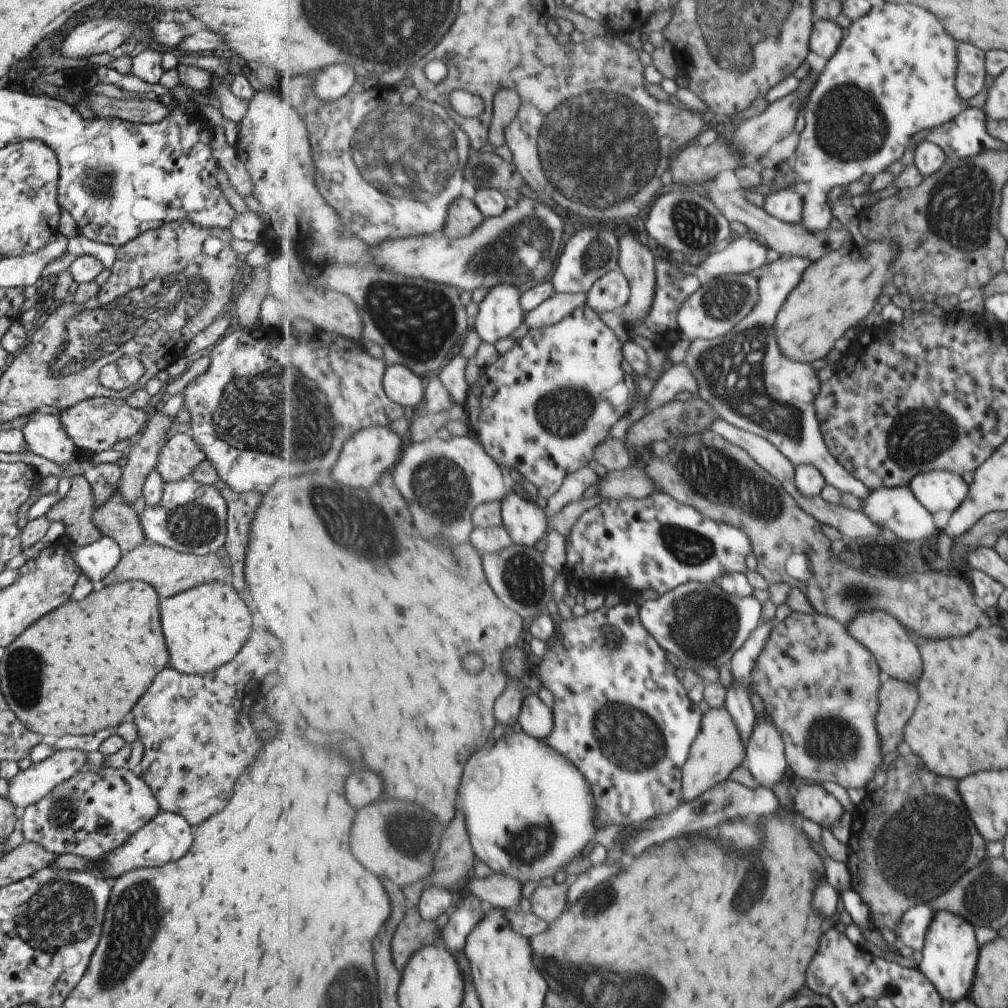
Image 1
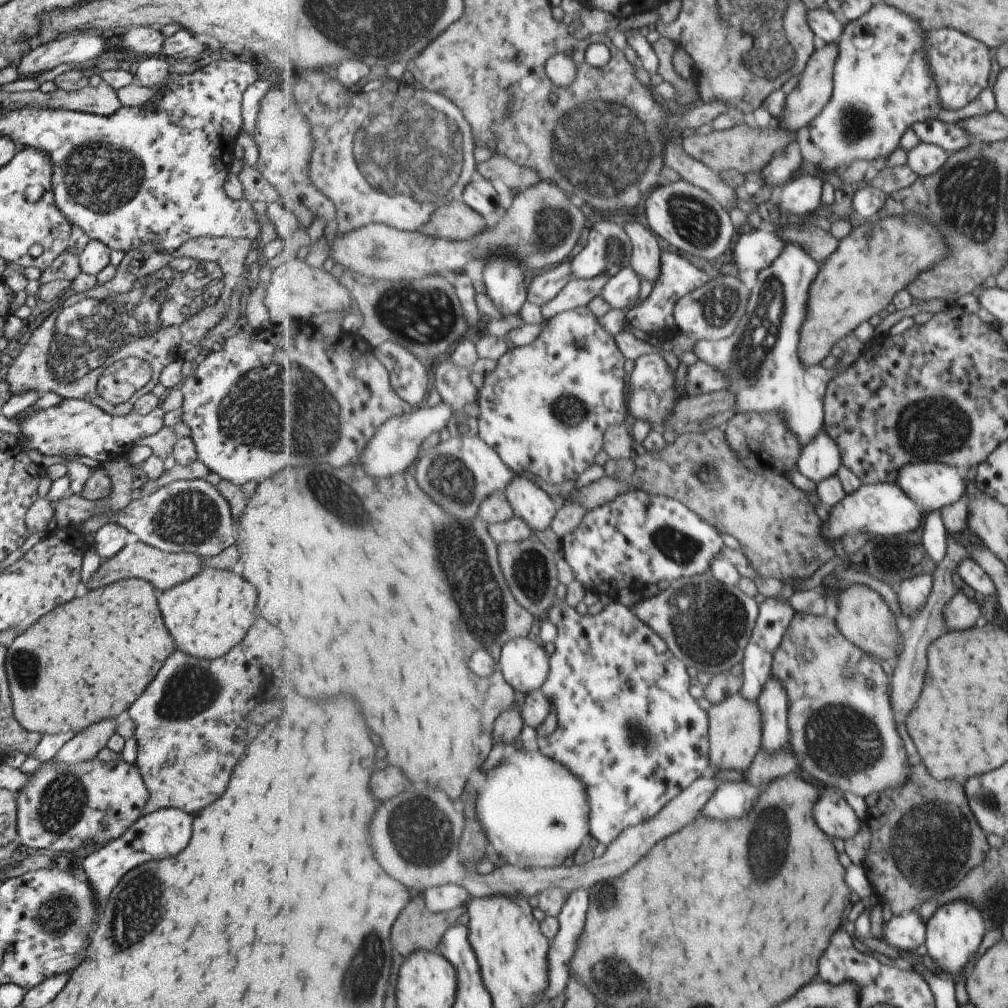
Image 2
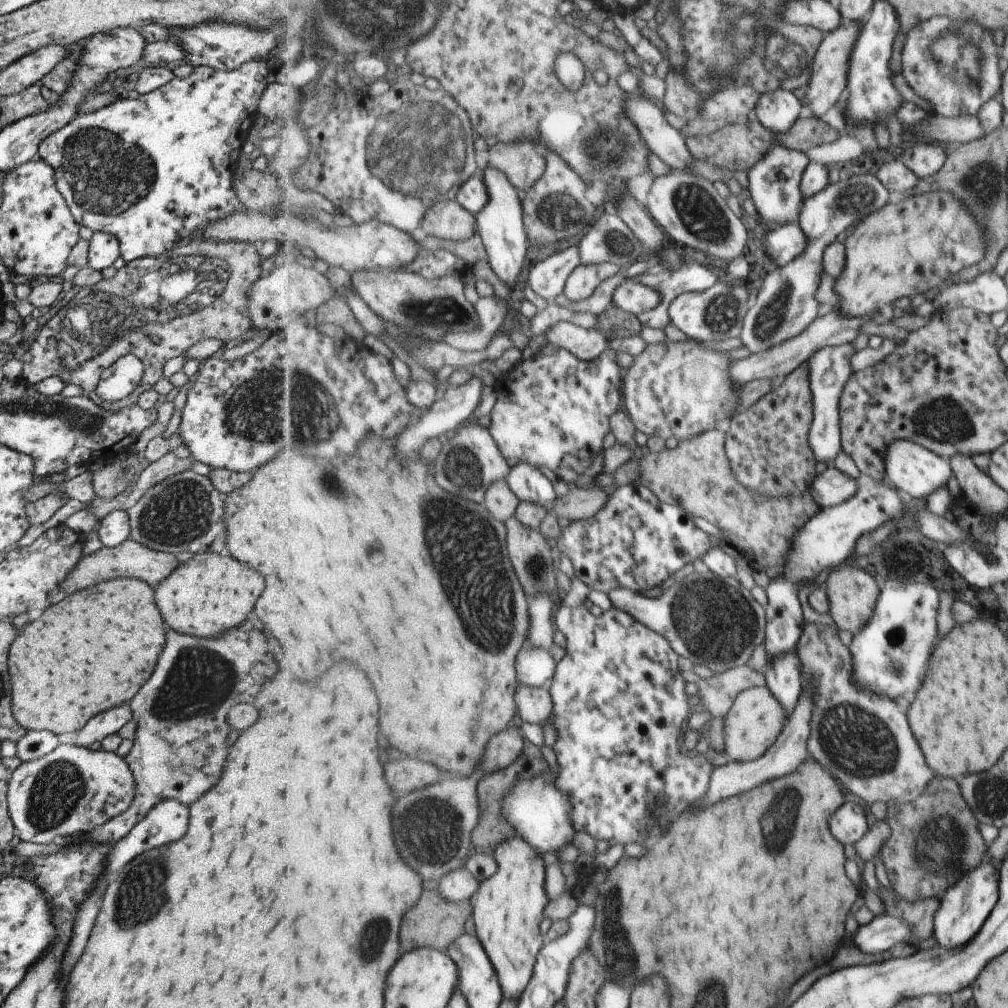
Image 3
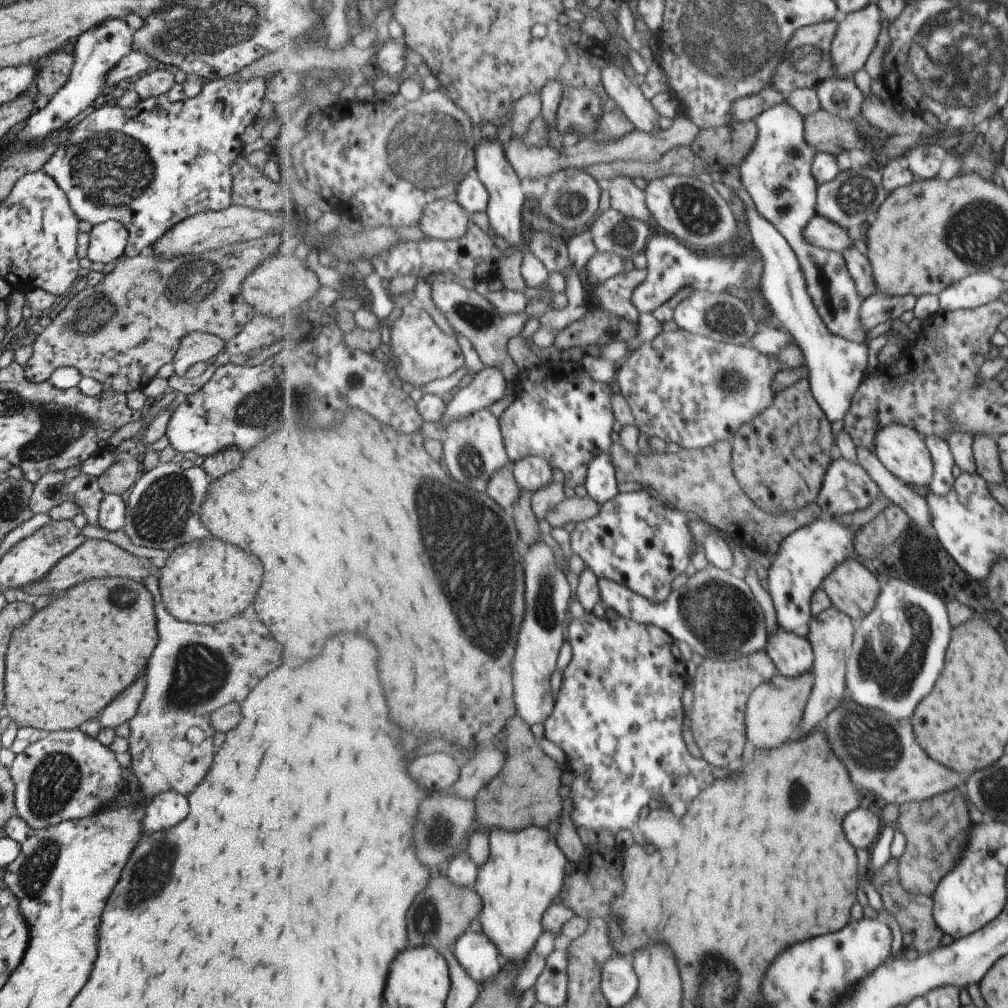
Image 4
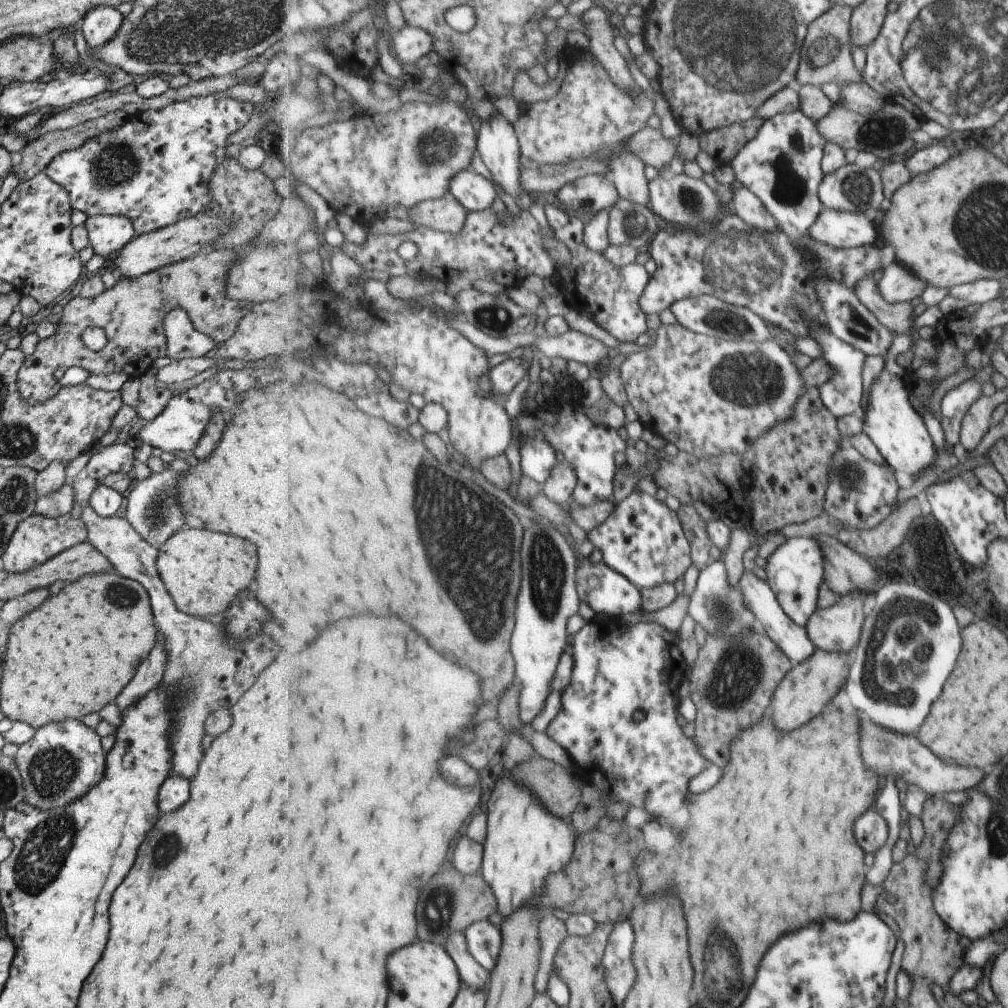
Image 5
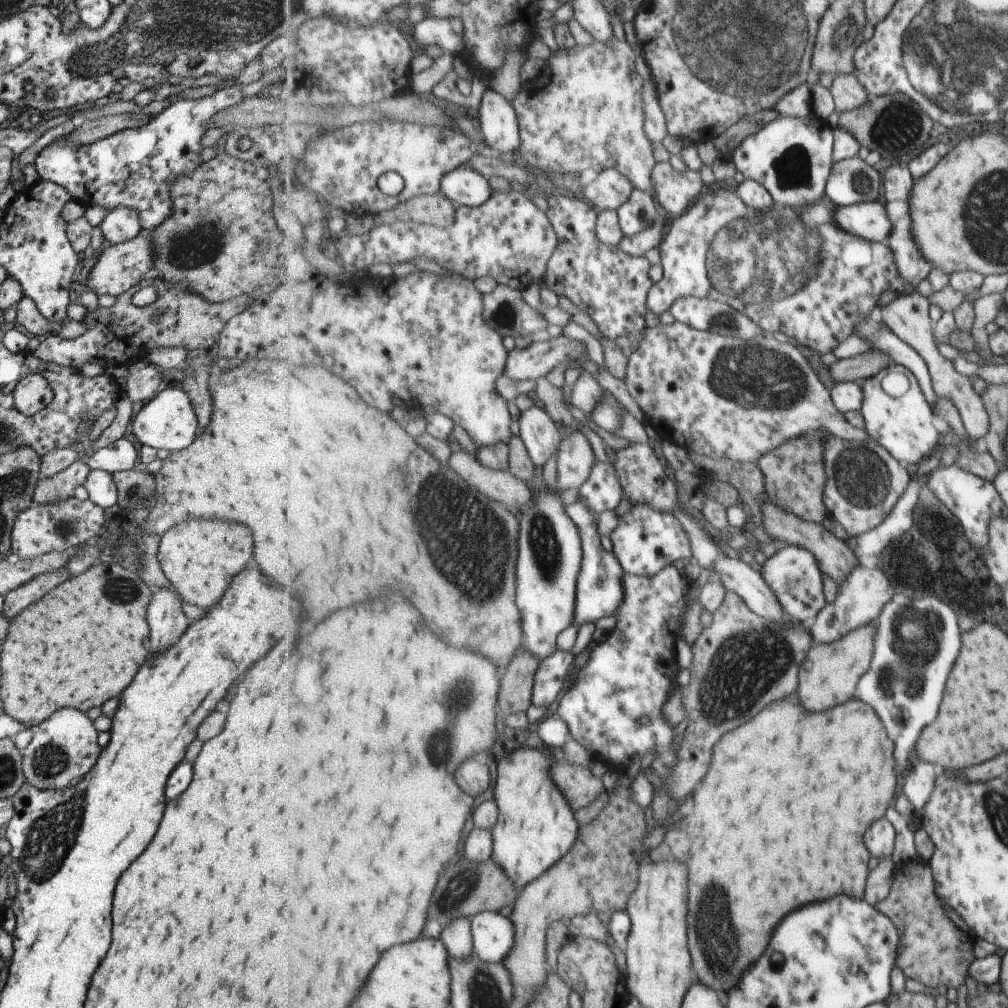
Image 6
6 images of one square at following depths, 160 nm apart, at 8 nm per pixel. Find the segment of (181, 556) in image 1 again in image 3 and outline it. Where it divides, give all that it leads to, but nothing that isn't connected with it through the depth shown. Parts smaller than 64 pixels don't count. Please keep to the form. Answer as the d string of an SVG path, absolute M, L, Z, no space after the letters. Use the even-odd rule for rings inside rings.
M127 538L114 547L102 546L92 553L79 557L79 560L72 566L60 582L60 591L65 595L70 595L76 590L93 586L95 583L116 578L132 578L147 584L158 584L175 567L178 566L174 555L148 549L146 546Z

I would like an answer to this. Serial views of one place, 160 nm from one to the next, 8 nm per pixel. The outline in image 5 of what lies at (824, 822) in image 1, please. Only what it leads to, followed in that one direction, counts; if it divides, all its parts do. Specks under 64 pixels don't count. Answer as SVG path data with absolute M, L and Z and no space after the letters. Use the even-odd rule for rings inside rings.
M871 808L855 824L855 834L859 838L859 844L867 852L872 852L875 855L878 850L881 850L887 844L887 840L889 840L887 819L875 808Z

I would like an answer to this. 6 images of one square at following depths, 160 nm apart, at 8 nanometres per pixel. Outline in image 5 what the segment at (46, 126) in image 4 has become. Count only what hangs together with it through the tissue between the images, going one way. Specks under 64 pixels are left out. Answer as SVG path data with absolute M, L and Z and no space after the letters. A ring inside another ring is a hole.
M97 5L87 9L82 16L81 32L87 48L97 48L119 28L122 15L109 5Z

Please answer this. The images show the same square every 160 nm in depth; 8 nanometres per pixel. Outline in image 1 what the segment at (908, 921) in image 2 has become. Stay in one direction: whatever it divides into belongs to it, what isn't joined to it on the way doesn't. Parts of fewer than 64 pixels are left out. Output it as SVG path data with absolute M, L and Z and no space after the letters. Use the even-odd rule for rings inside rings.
M928 904L911 907L896 926L895 935L901 945L922 952L926 945L926 934L936 917L936 912Z

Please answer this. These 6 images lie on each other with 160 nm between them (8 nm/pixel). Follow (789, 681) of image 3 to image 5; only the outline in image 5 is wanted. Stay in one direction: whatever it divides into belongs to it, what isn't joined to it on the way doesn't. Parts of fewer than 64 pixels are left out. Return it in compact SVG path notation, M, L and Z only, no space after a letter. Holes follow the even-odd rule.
M744 571L739 586L742 588L746 606L753 611L757 618L757 624L770 634L770 637L784 650L793 663L807 660L816 650L816 646L809 638L806 627L799 626L787 611L781 606L779 599L767 580L761 580L752 571Z

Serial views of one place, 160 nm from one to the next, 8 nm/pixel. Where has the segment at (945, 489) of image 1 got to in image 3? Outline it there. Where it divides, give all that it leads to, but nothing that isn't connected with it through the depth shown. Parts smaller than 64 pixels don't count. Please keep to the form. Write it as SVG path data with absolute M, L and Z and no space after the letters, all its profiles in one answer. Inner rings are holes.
M894 439L886 452L886 474L890 485L904 490L913 498L926 500L934 490L948 483L953 471L949 459L929 450L925 445L911 439Z

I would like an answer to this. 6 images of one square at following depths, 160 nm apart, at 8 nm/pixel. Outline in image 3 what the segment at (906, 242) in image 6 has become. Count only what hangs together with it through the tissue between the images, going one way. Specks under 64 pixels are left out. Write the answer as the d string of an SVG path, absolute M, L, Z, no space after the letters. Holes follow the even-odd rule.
M832 311L824 316L819 316L795 338L786 340L770 349L759 351L757 354L749 356L749 358L732 360L732 367L730 368L732 381L737 386L741 386L741 384L746 385L754 379L784 380L790 374L793 374L803 363L809 362L810 358L818 350L828 346L834 347L847 343L851 344L857 338L858 330L863 328L865 322L873 321L872 319L876 314L850 317L849 315Z

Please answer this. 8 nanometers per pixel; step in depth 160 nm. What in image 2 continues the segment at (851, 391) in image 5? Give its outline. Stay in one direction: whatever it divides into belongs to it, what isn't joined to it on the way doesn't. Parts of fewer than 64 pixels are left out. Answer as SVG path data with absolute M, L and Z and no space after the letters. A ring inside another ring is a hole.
M826 428L811 444L804 446L797 464L797 470L815 485L838 475L842 468L841 452L837 442L827 434Z

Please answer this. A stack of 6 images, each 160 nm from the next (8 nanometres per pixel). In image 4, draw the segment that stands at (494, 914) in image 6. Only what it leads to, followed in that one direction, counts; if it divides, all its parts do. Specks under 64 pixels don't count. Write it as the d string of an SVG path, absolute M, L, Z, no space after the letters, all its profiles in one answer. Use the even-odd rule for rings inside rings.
M467 931L454 944L458 961L478 983L492 979L502 968L503 959L499 947L485 931Z

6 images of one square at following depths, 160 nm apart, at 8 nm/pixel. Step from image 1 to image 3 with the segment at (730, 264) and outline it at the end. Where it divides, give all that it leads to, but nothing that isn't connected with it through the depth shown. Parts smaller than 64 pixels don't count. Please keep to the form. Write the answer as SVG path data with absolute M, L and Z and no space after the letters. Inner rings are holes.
M799 222L771 228L767 236L767 254L780 266L785 266L801 256L810 242Z

